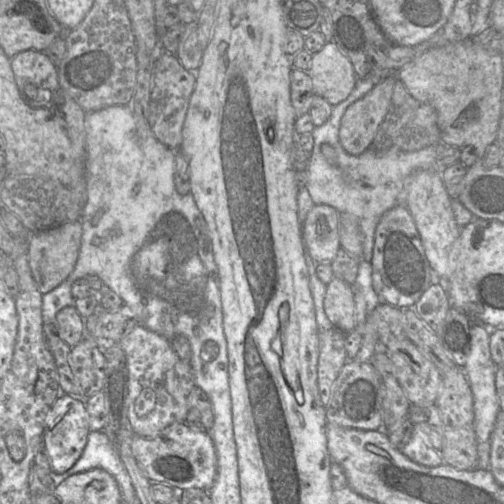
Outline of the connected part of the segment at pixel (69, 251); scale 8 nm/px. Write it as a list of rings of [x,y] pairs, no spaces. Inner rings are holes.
[[[79,220],[38,233],[30,233],[28,258],[38,290],[44,295],[59,286],[73,271],[78,260],[83,228]]]

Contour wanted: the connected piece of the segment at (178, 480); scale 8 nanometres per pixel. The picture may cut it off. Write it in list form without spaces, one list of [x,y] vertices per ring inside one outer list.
[[[174,423],[163,429],[154,438],[134,434],[132,453],[151,482],[167,484],[175,489],[175,497],[188,488],[208,491],[217,474],[218,459],[210,434],[203,430],[192,430],[185,423]]]

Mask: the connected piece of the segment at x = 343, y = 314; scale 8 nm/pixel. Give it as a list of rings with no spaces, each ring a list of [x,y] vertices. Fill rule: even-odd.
[[[333,277],[327,285],[324,310],[334,328],[350,333],[356,328],[354,287]]]

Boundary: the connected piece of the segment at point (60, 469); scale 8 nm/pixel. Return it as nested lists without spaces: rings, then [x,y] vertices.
[[[61,394],[47,416],[43,441],[53,474],[62,474],[68,471],[80,458],[86,446],[91,431],[85,401],[82,398]]]

